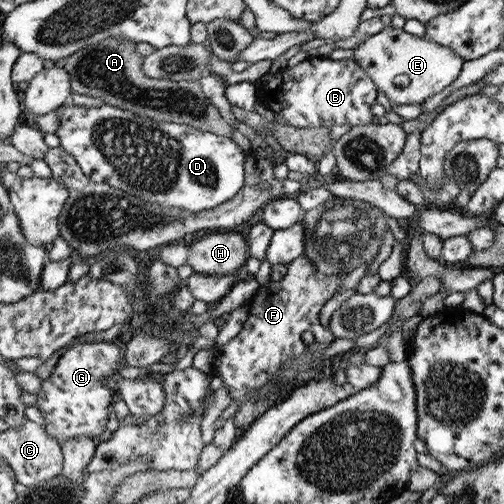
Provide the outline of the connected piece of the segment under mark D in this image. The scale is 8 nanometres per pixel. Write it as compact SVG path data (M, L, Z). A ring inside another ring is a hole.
M61 105L58 127L54 130L59 147L73 157L73 161L87 178L109 185L150 203L179 207L189 213L206 211L229 200L242 187L245 152L229 138L200 131L174 122L154 121L128 110L109 106L99 107Z

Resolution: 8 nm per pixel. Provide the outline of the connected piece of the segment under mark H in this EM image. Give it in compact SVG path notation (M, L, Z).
M215 232L191 243L186 263L197 274L235 274L249 257L246 238L240 233Z

